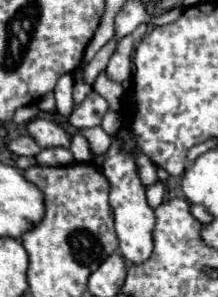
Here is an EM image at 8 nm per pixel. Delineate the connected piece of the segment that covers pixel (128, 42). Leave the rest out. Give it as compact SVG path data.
M141 24L138 29L122 39L116 39L116 51L110 57L110 63L106 67L106 75L110 81L122 83L132 75L132 51L135 44L140 41L147 32L147 24Z

